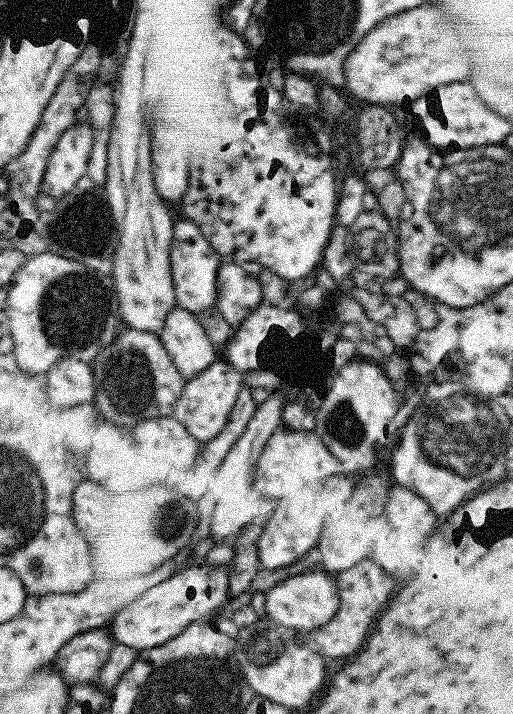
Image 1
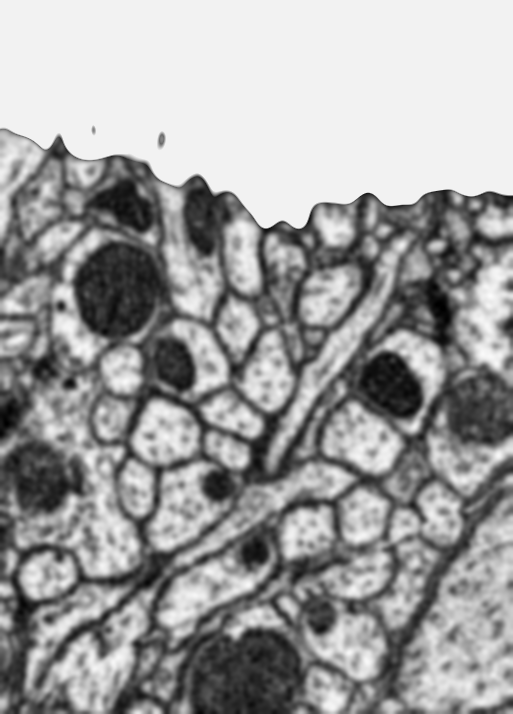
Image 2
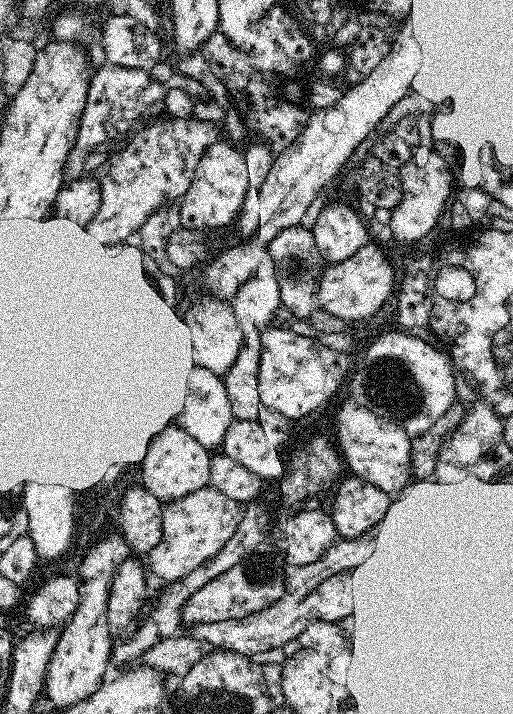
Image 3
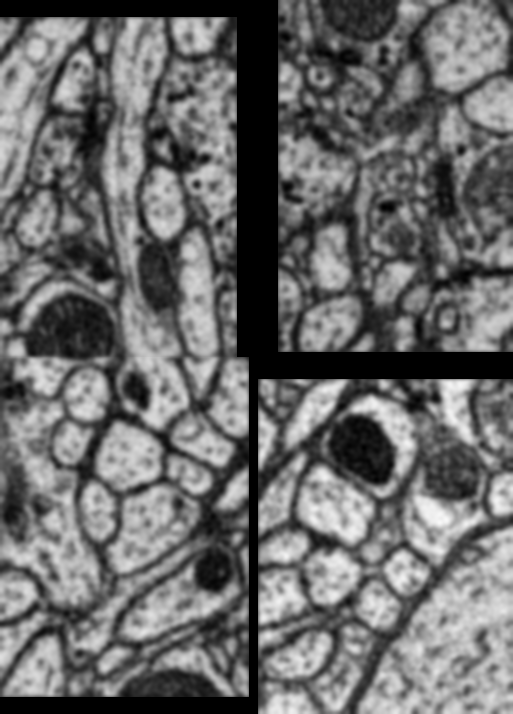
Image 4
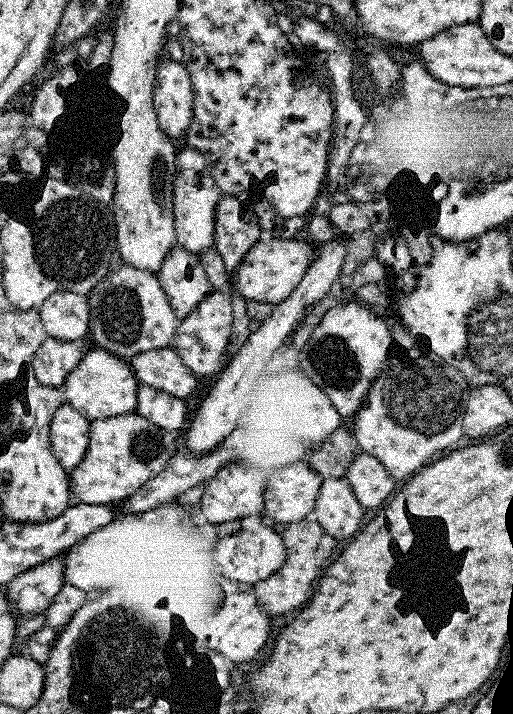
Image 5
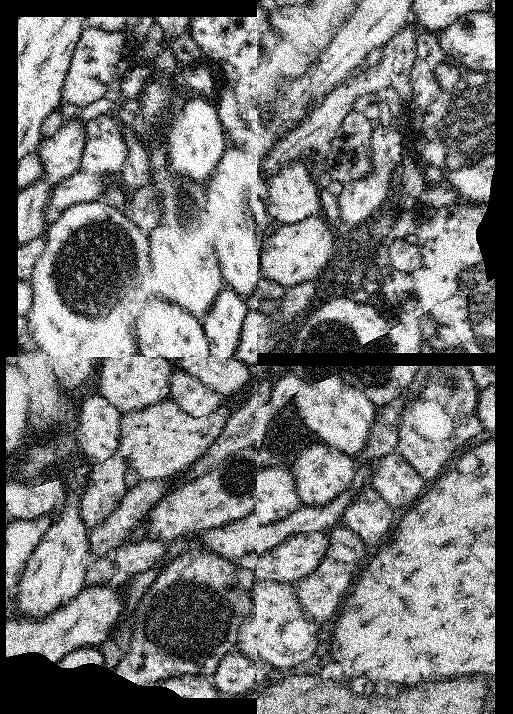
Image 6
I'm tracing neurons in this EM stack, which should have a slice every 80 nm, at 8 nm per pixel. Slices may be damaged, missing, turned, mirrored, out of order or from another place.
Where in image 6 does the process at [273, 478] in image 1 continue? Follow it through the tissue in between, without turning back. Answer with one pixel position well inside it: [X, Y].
[341, 416]

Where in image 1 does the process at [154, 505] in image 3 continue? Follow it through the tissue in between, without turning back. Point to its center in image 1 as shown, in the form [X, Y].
[93, 506]

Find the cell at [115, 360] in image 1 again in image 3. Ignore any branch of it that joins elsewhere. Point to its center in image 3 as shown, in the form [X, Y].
[198, 397]

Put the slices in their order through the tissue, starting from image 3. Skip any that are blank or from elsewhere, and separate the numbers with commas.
3, 6, 4, 2, 5, 1

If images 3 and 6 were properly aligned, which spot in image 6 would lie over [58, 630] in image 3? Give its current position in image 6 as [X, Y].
[38, 527]

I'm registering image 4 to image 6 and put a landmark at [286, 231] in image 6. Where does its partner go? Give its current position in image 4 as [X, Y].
[326, 305]

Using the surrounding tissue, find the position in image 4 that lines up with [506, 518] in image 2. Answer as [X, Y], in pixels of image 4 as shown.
[442, 599]

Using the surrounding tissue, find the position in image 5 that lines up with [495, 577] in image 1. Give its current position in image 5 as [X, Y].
[454, 537]

